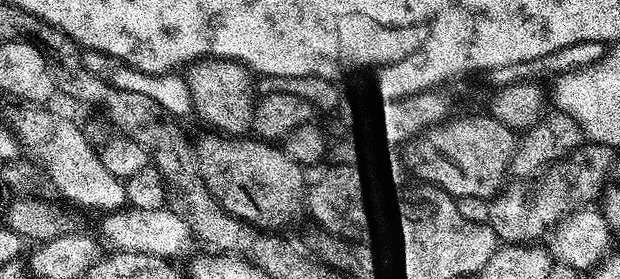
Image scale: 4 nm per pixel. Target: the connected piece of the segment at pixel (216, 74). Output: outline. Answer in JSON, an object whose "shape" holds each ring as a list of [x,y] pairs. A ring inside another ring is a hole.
{"shape":[[[197,61],[187,65],[182,77],[189,87],[192,108],[198,118],[208,118],[208,124],[214,122],[214,130],[222,126],[222,134],[232,130],[232,138],[243,137],[249,131],[254,107],[253,77],[243,65],[235,61]]]}

